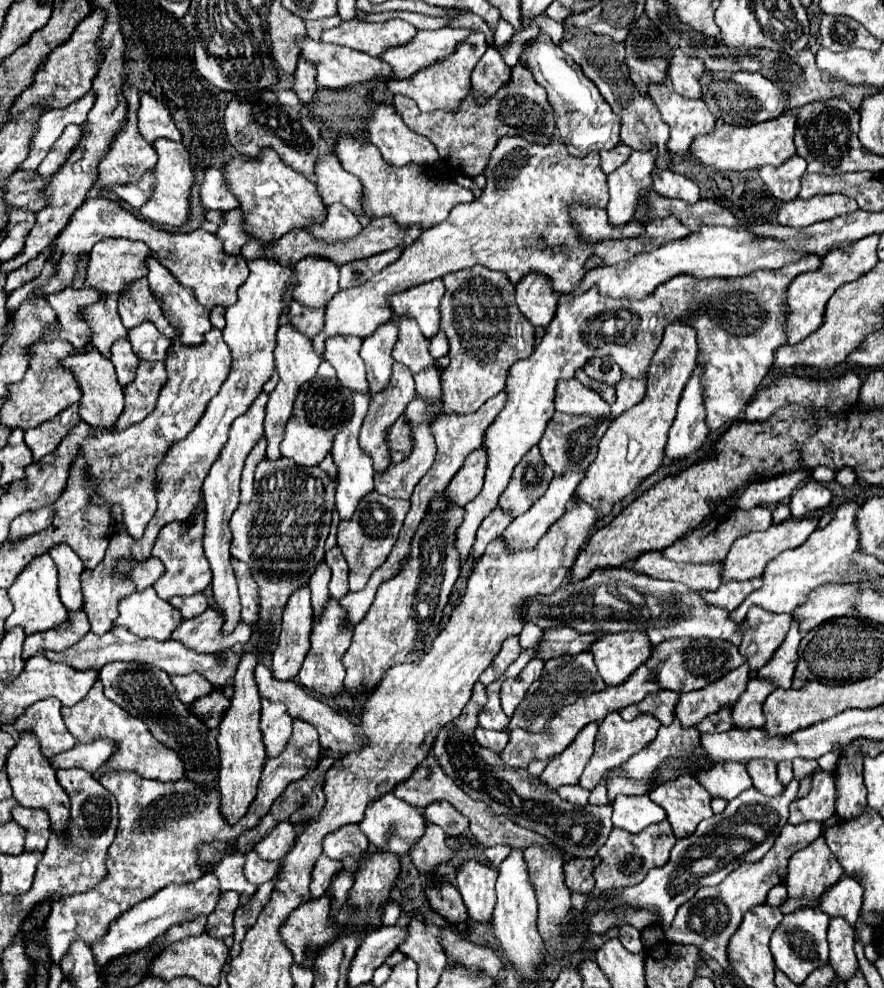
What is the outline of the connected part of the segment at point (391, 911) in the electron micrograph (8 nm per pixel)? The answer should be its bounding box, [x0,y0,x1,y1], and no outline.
[382,902,400,928]

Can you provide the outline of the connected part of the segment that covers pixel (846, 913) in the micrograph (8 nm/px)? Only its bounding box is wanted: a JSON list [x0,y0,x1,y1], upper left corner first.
[816,876,862,926]

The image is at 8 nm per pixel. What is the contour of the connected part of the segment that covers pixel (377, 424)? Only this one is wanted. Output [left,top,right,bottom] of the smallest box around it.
[360,362,416,470]

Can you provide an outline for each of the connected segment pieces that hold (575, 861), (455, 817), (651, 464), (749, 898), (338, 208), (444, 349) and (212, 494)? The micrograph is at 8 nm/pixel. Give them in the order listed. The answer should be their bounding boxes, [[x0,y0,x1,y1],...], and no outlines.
[[564,858,598,894],[424,802,468,836],[576,320,698,520],[664,822,822,972],[310,204,360,240],[429,331,449,359],[202,392,268,634]]

